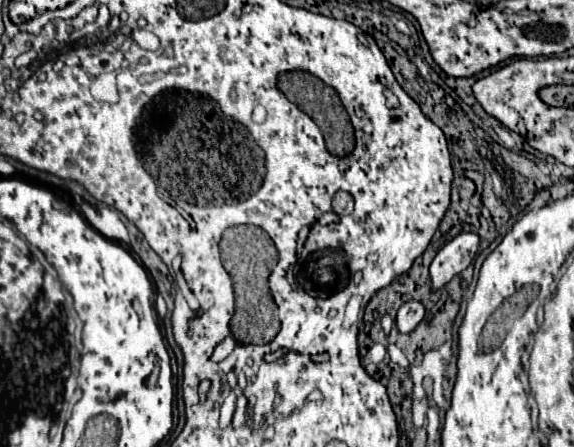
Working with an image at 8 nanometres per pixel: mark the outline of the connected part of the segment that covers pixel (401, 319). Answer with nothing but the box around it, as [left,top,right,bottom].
[397,299,425,333]

